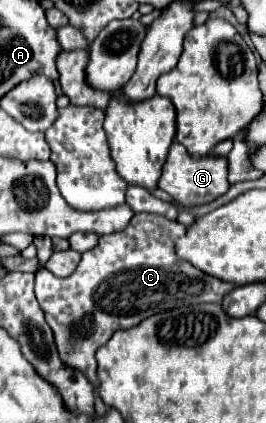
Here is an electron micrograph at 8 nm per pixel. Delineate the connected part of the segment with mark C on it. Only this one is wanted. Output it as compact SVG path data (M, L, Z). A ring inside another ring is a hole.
M136 214L128 228L122 232L114 232L108 236L100 236L96 248L82 254L82 260L76 272L68 278L56 278L48 270L36 272L36 298L40 308L46 314L46 322L54 332L56 348L60 360L80 370L96 388L96 350L104 346L116 330L126 330L140 324L144 318L152 314L160 314L184 304L206 304L206 302L222 302L224 294L228 294L234 286L222 282L218 278L206 276L198 268L192 268L188 262L180 260L174 252L174 242L186 232L186 226L180 222L172 222L164 216L156 214Z

